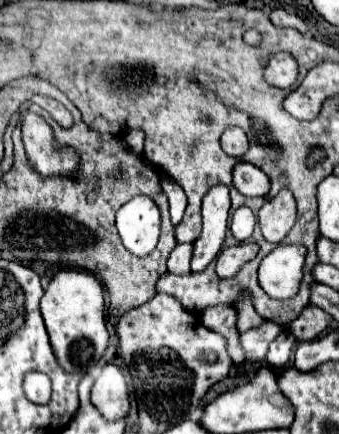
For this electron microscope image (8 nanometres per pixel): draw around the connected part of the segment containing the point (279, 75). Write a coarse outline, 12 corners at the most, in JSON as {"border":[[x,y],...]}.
{"border":[[286,52],[272,54],[264,80],[288,88],[298,80],[298,62]]}

